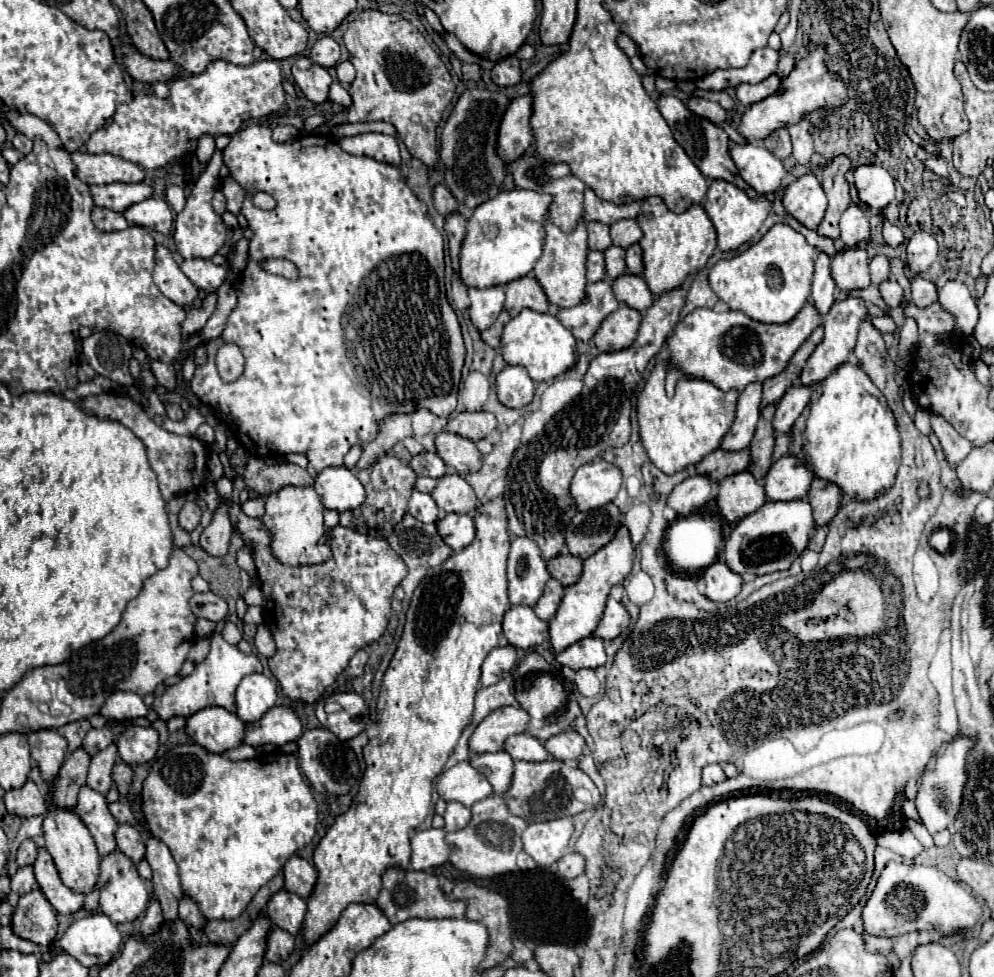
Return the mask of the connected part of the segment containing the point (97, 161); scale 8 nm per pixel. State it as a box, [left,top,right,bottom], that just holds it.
[72,152,144,186]

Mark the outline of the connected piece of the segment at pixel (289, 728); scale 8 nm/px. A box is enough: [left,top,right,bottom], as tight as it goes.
[244,706,302,748]

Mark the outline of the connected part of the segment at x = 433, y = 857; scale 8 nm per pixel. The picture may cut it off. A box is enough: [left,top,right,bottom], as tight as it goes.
[410,828,450,870]

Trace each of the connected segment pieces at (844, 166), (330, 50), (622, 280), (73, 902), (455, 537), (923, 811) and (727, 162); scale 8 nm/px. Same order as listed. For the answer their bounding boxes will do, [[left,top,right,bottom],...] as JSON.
[[816,156,850,238],[310,36,340,68],[612,274,654,312],[34,846,84,914],[436,514,474,552],[916,738,974,834],[658,96,760,200]]

